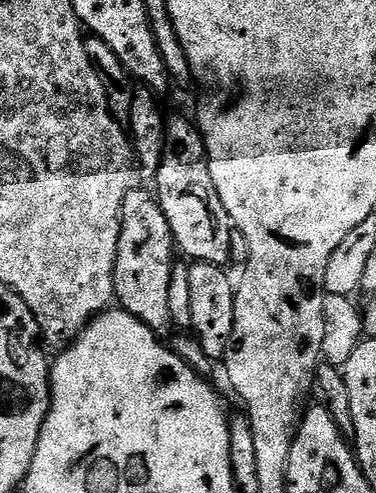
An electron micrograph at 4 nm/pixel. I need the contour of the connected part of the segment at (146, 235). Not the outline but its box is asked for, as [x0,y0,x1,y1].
[112,190,177,338]

